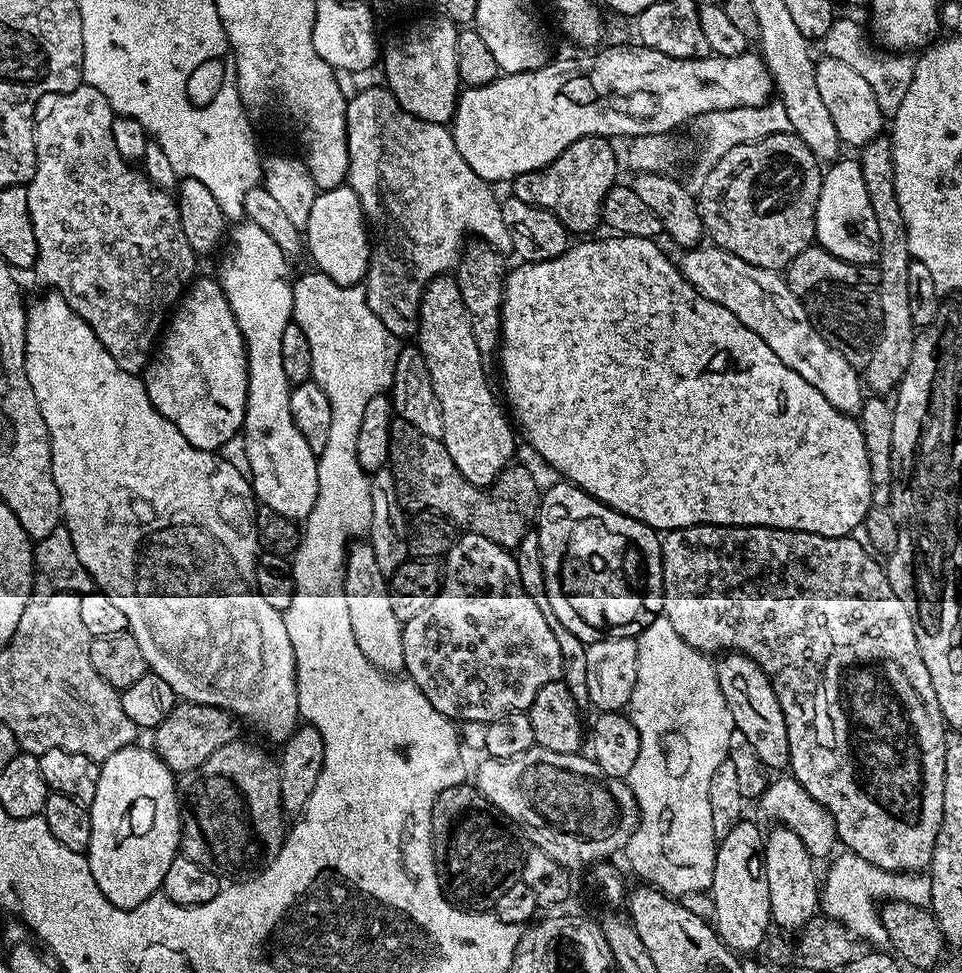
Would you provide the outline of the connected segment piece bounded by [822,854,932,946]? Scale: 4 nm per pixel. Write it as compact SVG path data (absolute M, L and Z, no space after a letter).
M855 854L837 855L831 861L832 865L828 868L828 877L823 877L822 880L822 912L825 916L832 917L833 920L840 921L846 925L849 930L856 935L857 938L867 942L872 946L884 946L888 944L888 935L882 922L880 921L880 908L878 905L881 902L890 900L905 900L911 904L921 906L927 905L931 901L932 894L930 892L931 879L927 875L917 874L915 872L887 872L885 868L871 864Z

